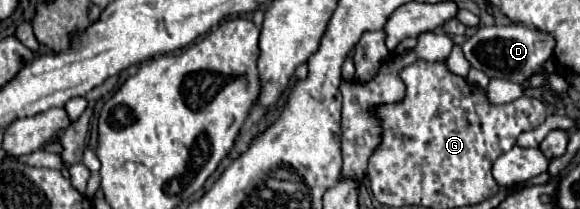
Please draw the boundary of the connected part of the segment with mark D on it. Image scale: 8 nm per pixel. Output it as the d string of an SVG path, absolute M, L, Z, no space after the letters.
M492 25L492 27L478 27L478 31L468 37L460 45L464 57L468 59L470 67L486 73L490 79L508 79L512 83L524 85L532 73L540 73L540 65L552 57L554 49L554 39L546 33L532 31L530 27L524 25Z

